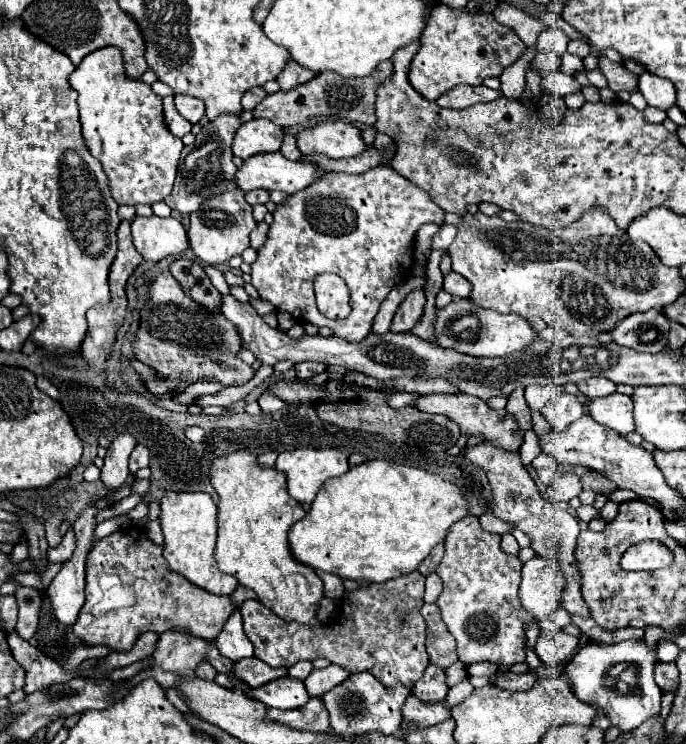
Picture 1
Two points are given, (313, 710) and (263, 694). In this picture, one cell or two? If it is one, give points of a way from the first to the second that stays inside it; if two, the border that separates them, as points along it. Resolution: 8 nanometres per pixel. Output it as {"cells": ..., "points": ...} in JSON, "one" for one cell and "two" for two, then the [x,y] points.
{"cells":"two","points":[[267,707],[278,708],[283,710],[294,710],[295,708],[301,708],[301,706],[304,706],[312,697]]}

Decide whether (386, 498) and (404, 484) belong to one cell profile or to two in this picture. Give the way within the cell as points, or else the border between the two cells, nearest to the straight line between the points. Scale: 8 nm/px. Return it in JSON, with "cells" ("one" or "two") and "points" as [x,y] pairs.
{"cells":"one","points":[[398,496]]}

